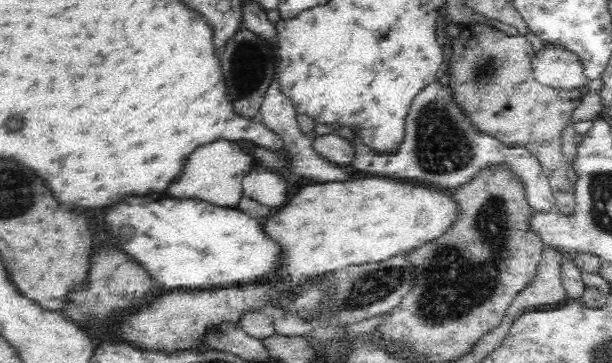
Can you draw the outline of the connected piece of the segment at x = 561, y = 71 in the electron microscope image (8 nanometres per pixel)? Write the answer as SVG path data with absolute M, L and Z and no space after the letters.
M552 43L533 56L531 71L538 83L560 90L580 89L589 82L580 58Z

